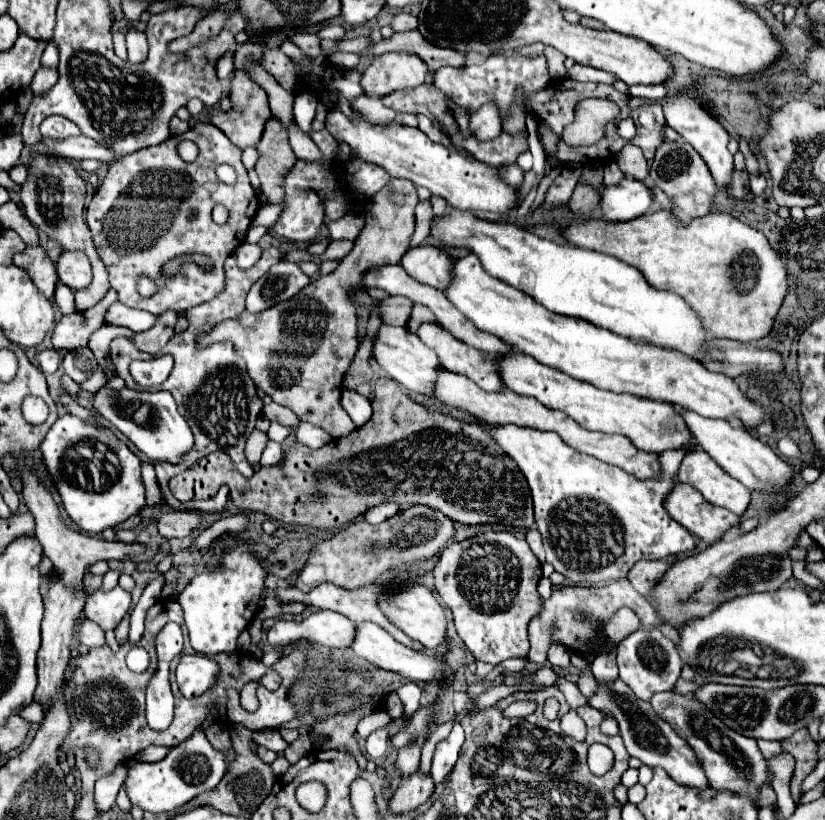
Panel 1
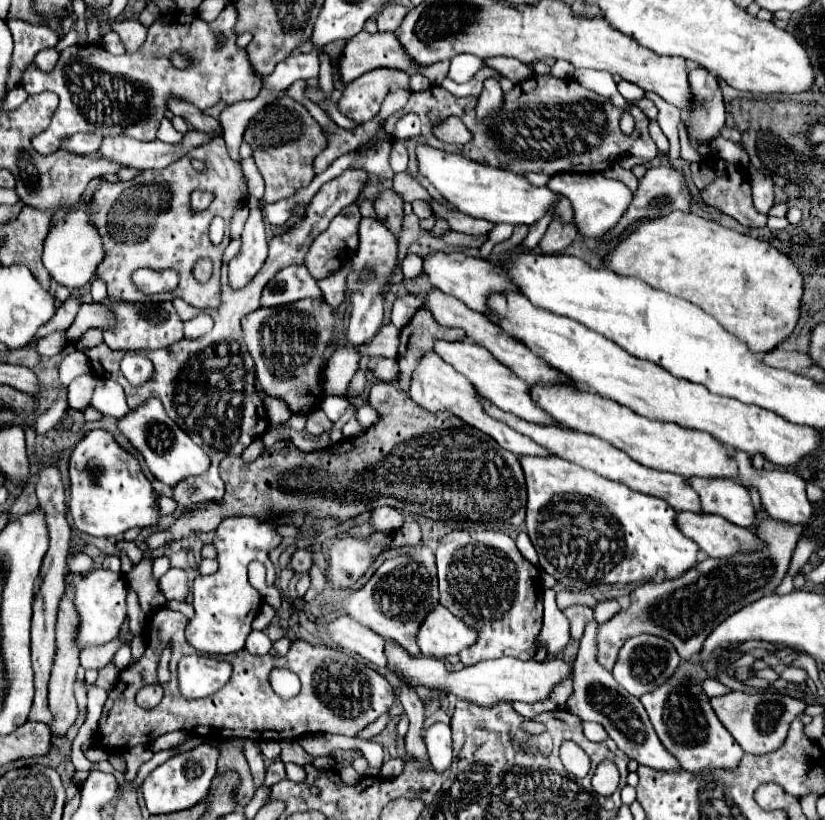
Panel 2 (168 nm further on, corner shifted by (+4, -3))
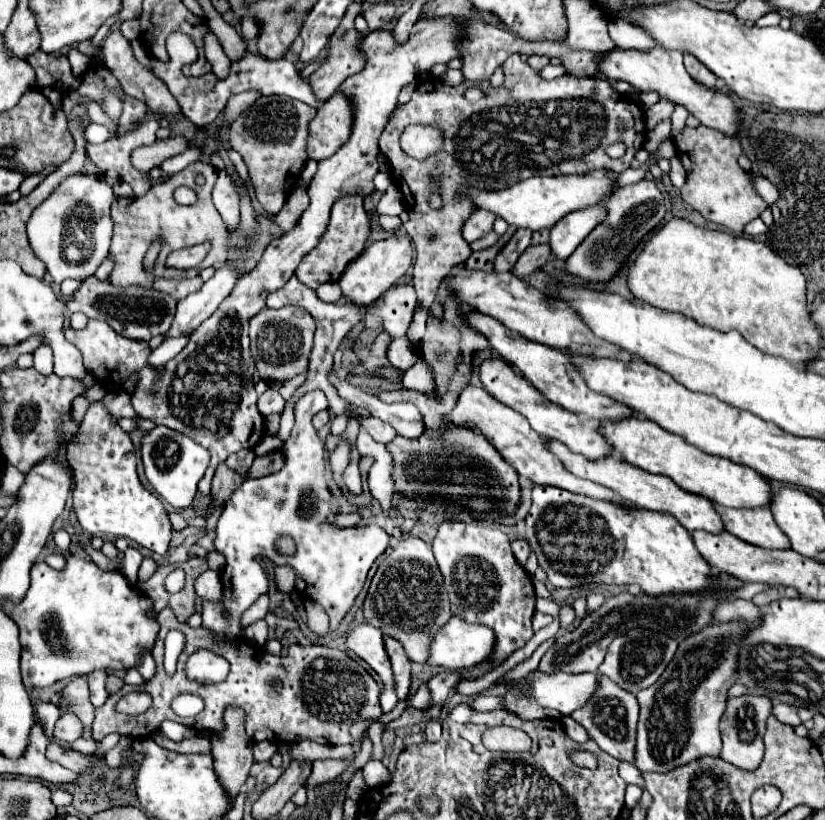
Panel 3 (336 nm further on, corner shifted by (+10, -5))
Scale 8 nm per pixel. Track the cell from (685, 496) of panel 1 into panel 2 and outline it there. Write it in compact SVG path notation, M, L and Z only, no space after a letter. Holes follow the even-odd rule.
M683 511L677 515L677 527L693 539L709 557L727 559L737 553L761 549L763 543L751 529L737 527L717 515L697 515Z

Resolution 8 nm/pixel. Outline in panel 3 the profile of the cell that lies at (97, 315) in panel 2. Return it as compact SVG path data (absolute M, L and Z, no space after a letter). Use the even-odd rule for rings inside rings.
M41 345L37 351L35 351L35 363L33 367L43 373L43 375L49 375L53 373L53 361L51 361L51 347L49 345Z

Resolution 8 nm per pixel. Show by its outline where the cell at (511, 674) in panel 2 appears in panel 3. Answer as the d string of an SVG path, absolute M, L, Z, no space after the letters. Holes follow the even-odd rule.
M539 669L531 671L529 675L515 679L515 681L505 681L499 683L507 691L523 691L531 701L555 709L561 715L571 715L591 693L595 693L597 685L597 673L543 673Z

